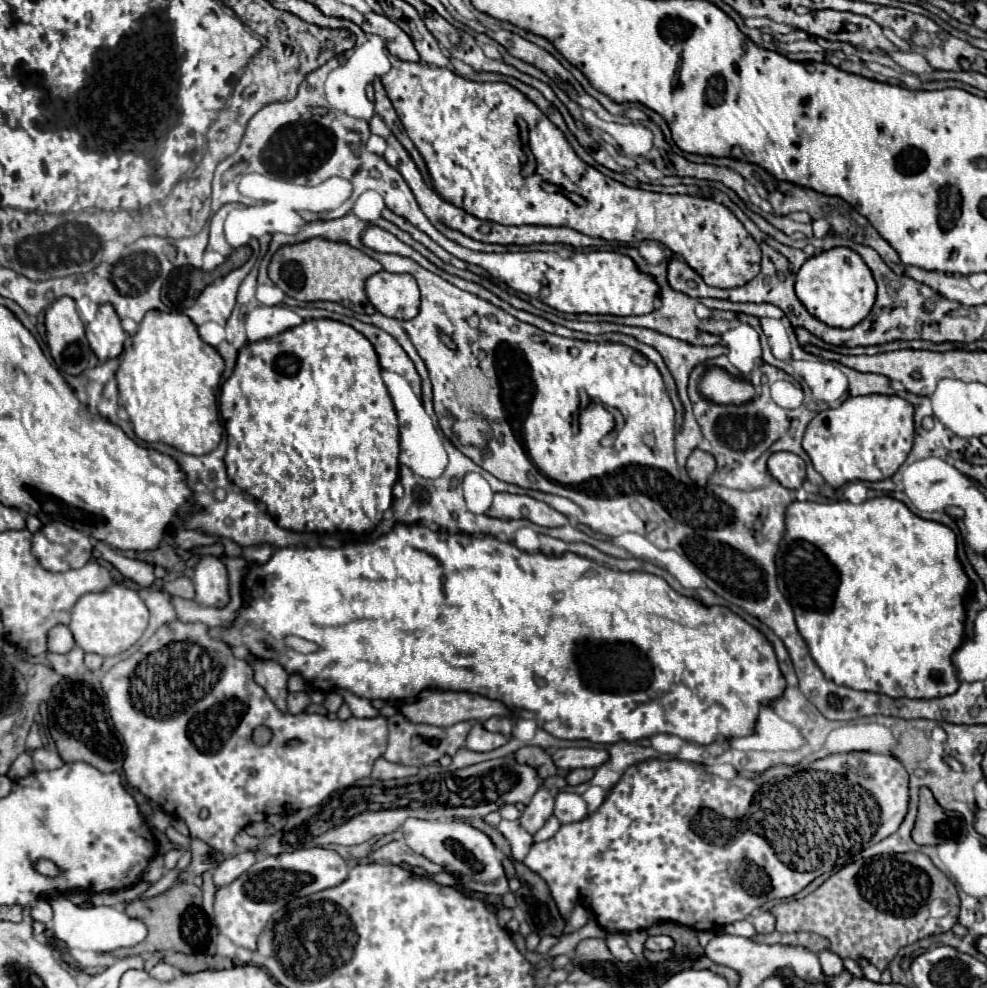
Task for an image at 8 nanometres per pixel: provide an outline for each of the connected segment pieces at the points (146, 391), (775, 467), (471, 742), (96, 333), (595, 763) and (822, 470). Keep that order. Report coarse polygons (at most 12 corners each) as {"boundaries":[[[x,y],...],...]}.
{"boundaries":[[[148,311],[116,373],[134,433],[188,455],[222,439],[224,359]],[[772,453],[768,471],[786,489],[806,479],[804,459]],[[474,723],[466,749],[492,751],[508,739],[502,733],[490,733],[482,723]],[[110,303],[86,337],[100,361],[122,353],[126,331]],[[558,749],[556,767],[600,767],[608,761],[606,749]],[[848,397],[802,447],[834,489],[882,481],[906,461],[914,407]]]}

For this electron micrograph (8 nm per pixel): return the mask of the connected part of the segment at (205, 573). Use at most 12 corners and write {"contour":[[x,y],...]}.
{"contour":[[214,555],[194,565],[196,603],[224,607],[228,573]]}

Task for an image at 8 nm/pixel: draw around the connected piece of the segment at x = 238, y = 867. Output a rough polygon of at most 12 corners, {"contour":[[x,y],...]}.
{"contour":[[252,851],[228,857],[214,871],[218,887],[230,885],[254,863]]}

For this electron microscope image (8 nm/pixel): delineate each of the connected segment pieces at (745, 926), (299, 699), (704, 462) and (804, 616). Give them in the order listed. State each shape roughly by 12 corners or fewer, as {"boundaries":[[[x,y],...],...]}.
{"boundaries":[[[744,919],[724,927],[724,933],[756,937],[754,925]],[[288,693],[288,711],[302,713],[310,705],[306,693]],[[694,449],[686,461],[692,481],[706,481],[716,469],[710,453]],[[886,495],[794,501],[778,589],[826,679],[960,681],[950,527]]]}

